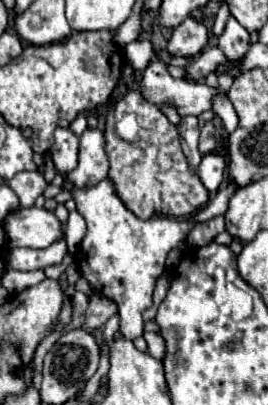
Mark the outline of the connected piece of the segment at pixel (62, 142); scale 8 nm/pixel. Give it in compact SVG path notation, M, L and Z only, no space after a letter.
M57 128L51 158L59 174L69 174L77 166L77 150L79 138L71 132L71 128Z

